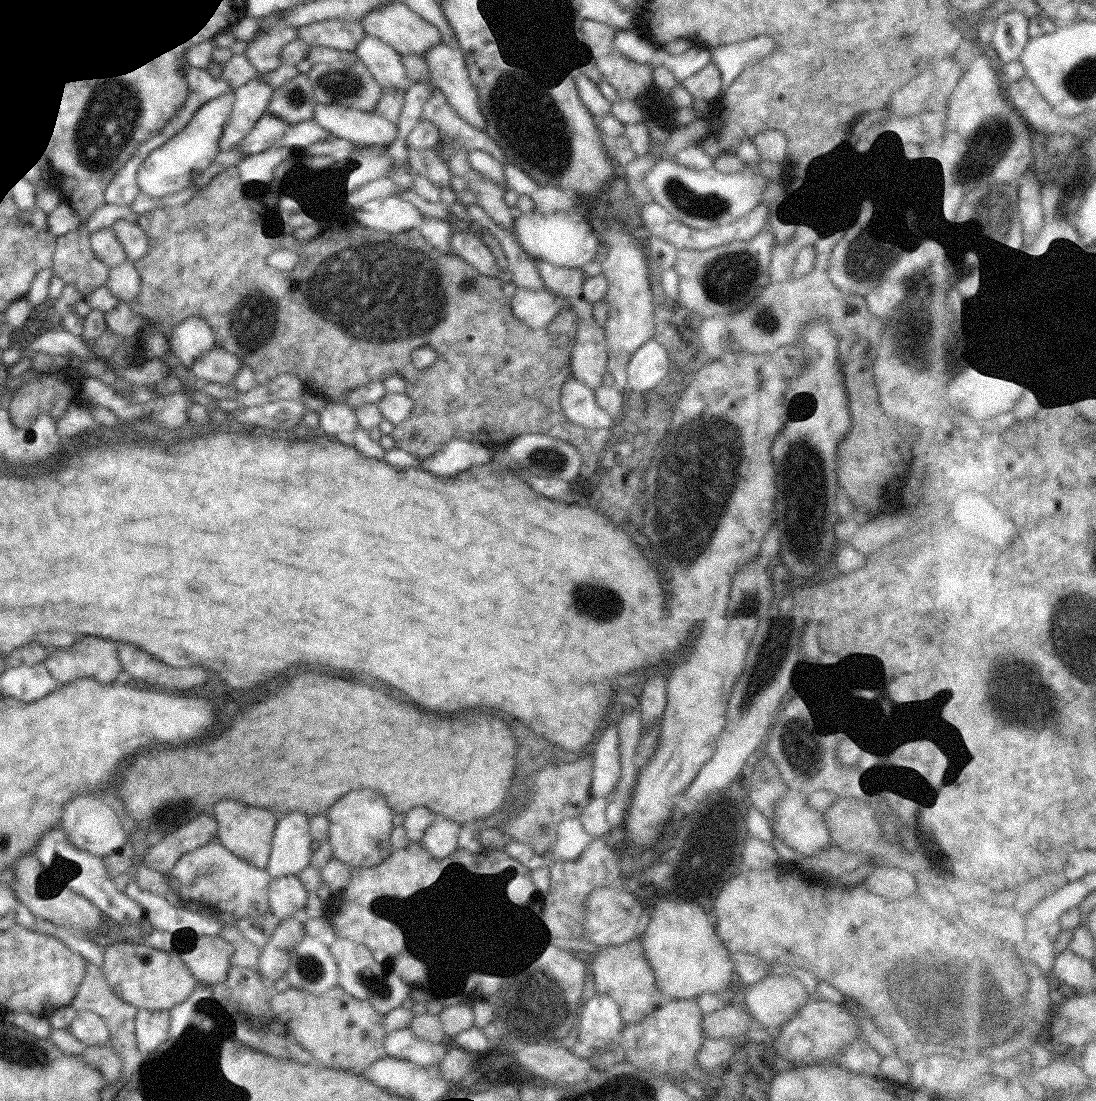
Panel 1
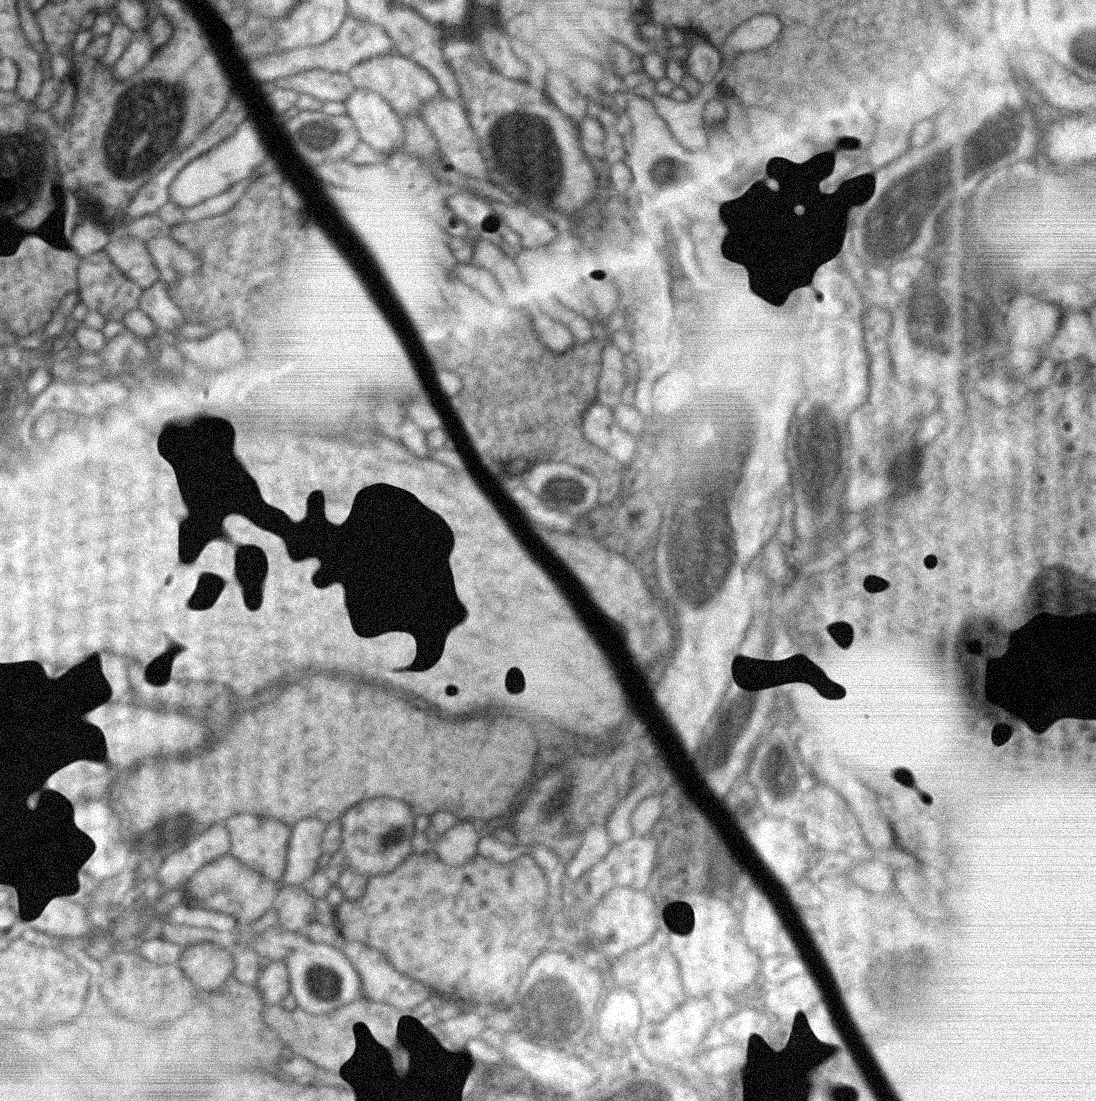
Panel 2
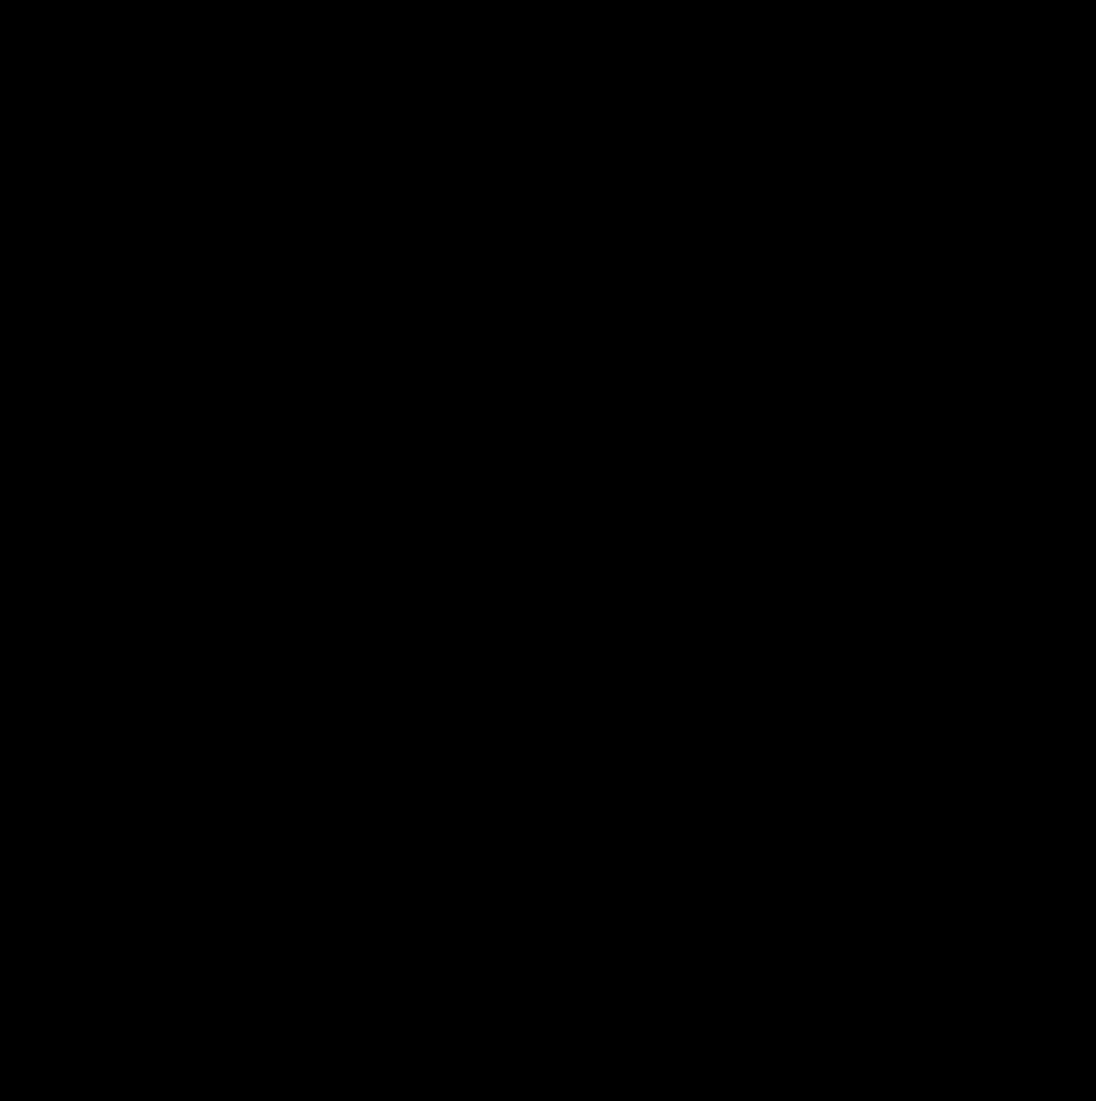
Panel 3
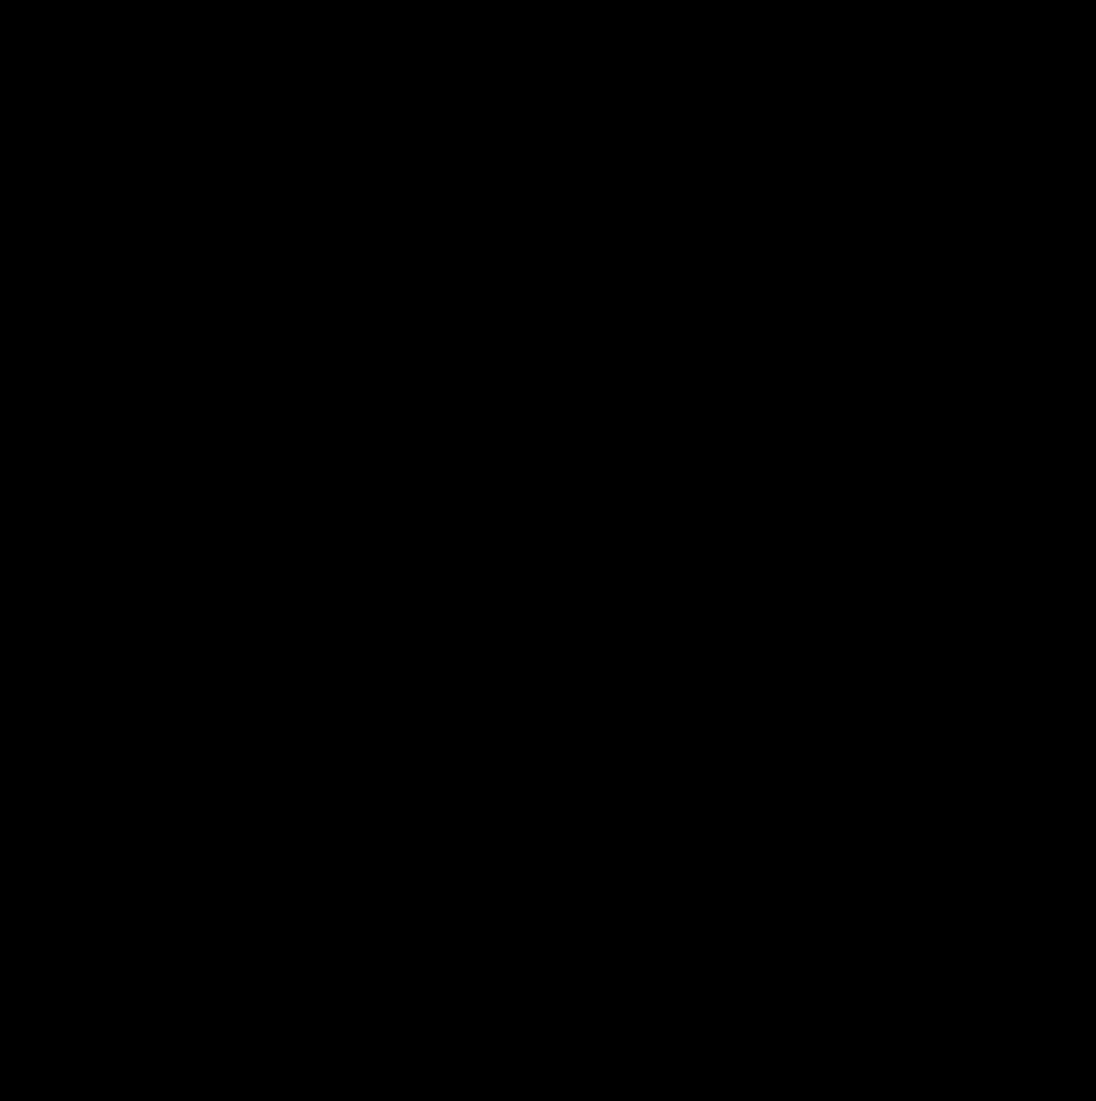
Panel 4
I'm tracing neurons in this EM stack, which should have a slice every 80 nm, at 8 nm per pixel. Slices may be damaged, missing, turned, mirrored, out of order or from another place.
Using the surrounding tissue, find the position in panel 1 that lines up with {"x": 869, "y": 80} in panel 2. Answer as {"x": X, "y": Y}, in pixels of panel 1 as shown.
{"x": 872, "y": 92}

